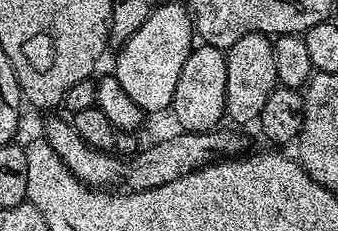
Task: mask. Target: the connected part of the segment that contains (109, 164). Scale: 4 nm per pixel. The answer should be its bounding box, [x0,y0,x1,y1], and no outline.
[44,117,239,191]

